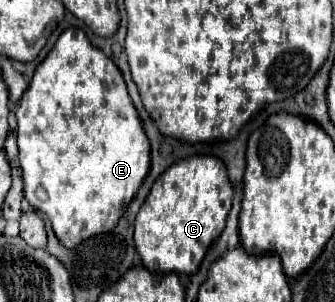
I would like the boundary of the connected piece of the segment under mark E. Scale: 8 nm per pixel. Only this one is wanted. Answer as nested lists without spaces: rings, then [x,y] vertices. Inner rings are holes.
[[[68,28],[60,34],[50,54],[36,68],[30,86],[18,104],[16,120],[24,198],[32,208],[50,218],[58,240],[66,248],[74,248],[86,238],[112,230],[148,174],[150,144],[128,96],[122,72],[88,42],[84,30]]]

